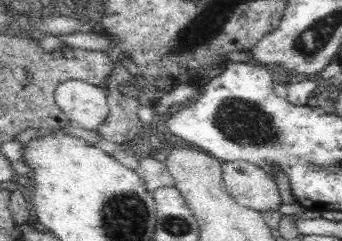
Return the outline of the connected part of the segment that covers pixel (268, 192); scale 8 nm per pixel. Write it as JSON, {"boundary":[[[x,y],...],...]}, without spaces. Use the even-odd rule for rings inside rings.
{"boundary":[[[240,160],[224,162],[220,170],[227,192],[240,205],[263,214],[278,209],[282,203],[276,182],[264,169]]]}

